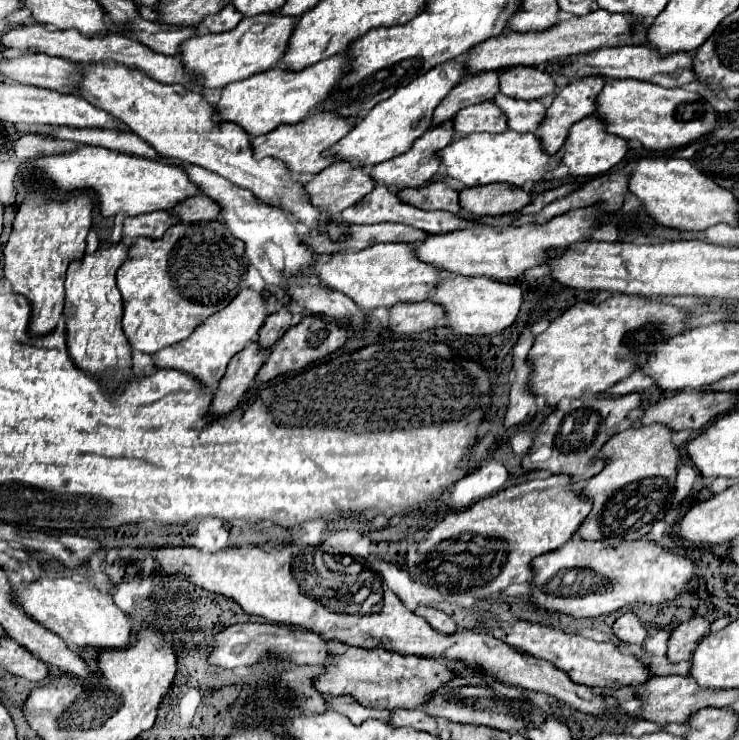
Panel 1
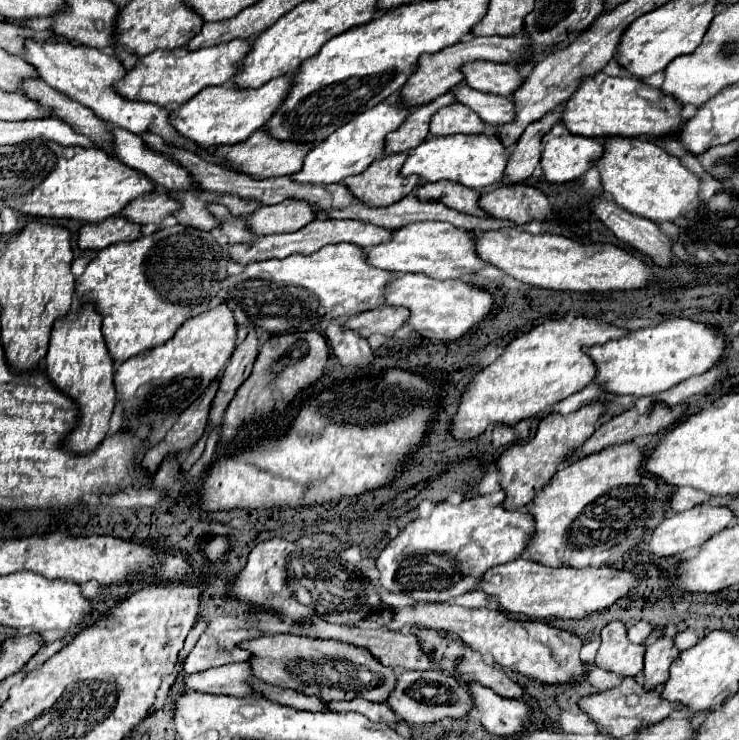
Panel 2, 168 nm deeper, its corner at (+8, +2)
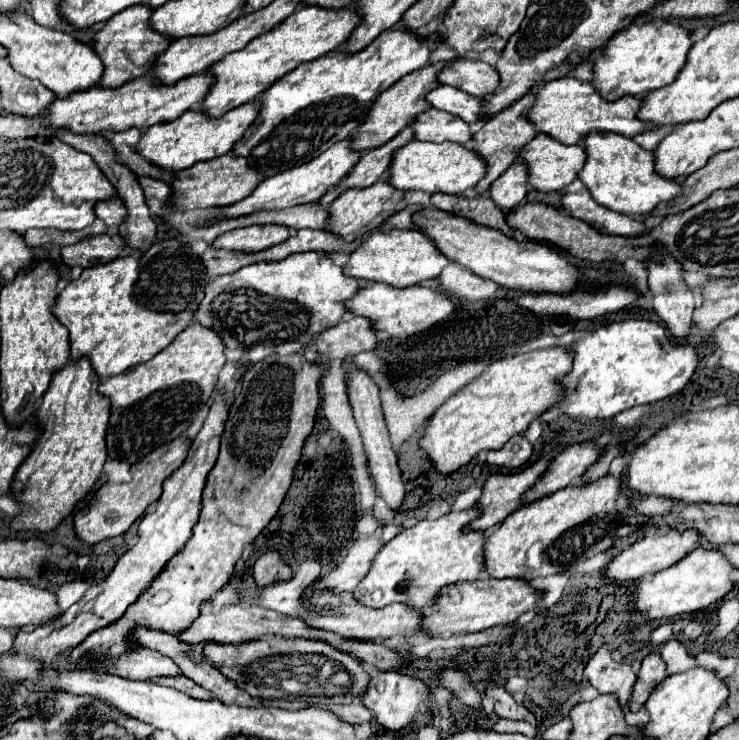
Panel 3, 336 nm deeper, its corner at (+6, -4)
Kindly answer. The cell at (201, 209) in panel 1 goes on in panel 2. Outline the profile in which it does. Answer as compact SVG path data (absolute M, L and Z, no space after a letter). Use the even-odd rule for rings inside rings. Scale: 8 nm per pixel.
M149 192L145 196L139 196L137 200L131 200L129 208L125 208L125 212L121 214L123 218L127 218L129 222L135 224L147 224L153 222L157 226L161 226L161 222L173 214L179 208L179 202L173 200L169 194L165 192Z

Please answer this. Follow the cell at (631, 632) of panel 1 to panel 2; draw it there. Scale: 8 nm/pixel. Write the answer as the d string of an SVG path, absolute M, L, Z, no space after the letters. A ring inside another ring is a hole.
M611 622L601 630L601 646L593 666L619 676L637 678L643 672L643 654L645 646L629 642L625 624Z

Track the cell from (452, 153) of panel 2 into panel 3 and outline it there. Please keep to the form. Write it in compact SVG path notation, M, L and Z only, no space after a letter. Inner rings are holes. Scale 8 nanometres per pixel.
M411 140L399 152L395 152L391 168L389 168L389 182L399 190L423 190L429 194L447 192L459 194L479 184L479 180L487 172L487 162L463 144L435 144L435 142L421 142Z

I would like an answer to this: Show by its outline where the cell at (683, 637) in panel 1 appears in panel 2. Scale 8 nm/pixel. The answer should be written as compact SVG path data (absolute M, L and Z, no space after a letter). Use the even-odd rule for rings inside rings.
M667 636L659 638L655 644L649 644L645 650L643 688L655 690L657 686L665 684L667 676L669 676L669 666L677 656L679 656L679 650L673 648L673 640Z

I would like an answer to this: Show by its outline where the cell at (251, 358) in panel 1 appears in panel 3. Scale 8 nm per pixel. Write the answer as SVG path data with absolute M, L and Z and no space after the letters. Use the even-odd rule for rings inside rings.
M183 434L175 440L171 440L165 446L155 448L151 454L147 454L145 458L141 458L139 462L135 462L131 466L131 480L129 482L121 482L121 484L103 484L93 498L77 512L75 516L75 532L79 538L83 538L89 544L95 544L99 540L105 538L113 538L119 536L123 532L129 530L129 526L147 510L149 504L153 504L155 500L159 500L161 490L163 490L163 482L181 468L183 460L187 458L187 452L191 448L191 440Z

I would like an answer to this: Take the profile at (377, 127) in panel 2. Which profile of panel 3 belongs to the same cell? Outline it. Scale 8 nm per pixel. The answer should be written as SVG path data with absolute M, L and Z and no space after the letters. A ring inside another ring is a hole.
M345 138L341 142L335 142L329 150L325 150L321 156L313 158L311 162L305 162L301 166L295 166L291 170L285 170L285 172L279 172L271 178L265 178L251 196L227 206L225 210L225 216L229 218L237 218L237 216L243 216L243 214L251 214L255 210L281 210L281 208L289 208L289 206L297 206L297 204L307 204L307 202L315 202L319 200L325 192L329 192L331 188L339 186L341 180L353 170L353 166L361 160L361 156L365 152L361 150L353 150L351 148L351 138Z

